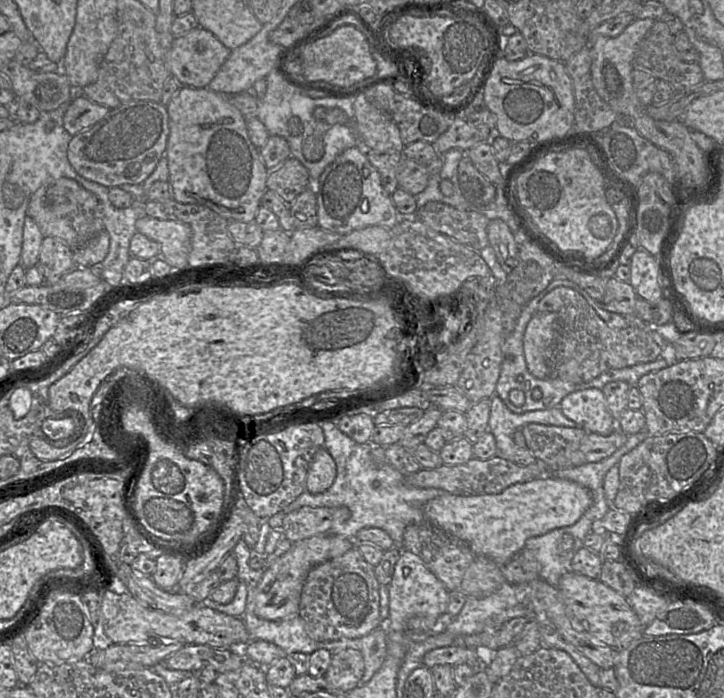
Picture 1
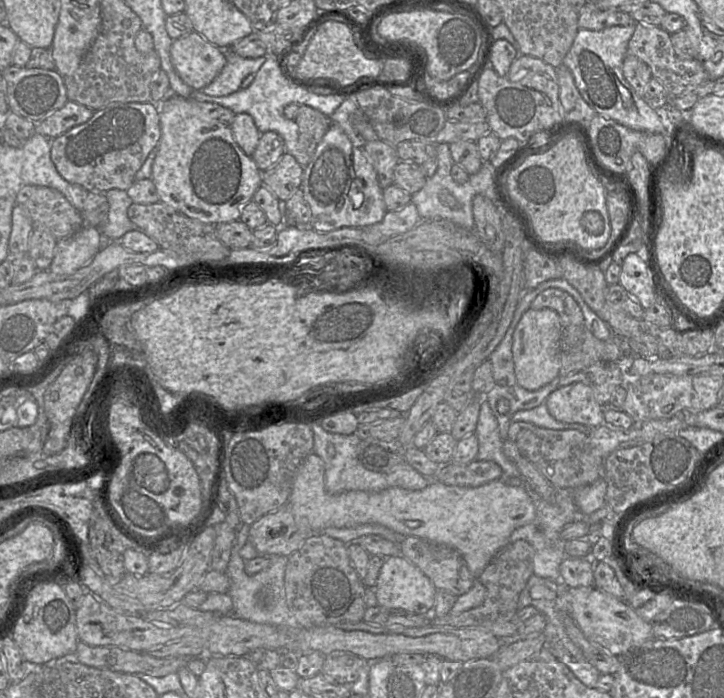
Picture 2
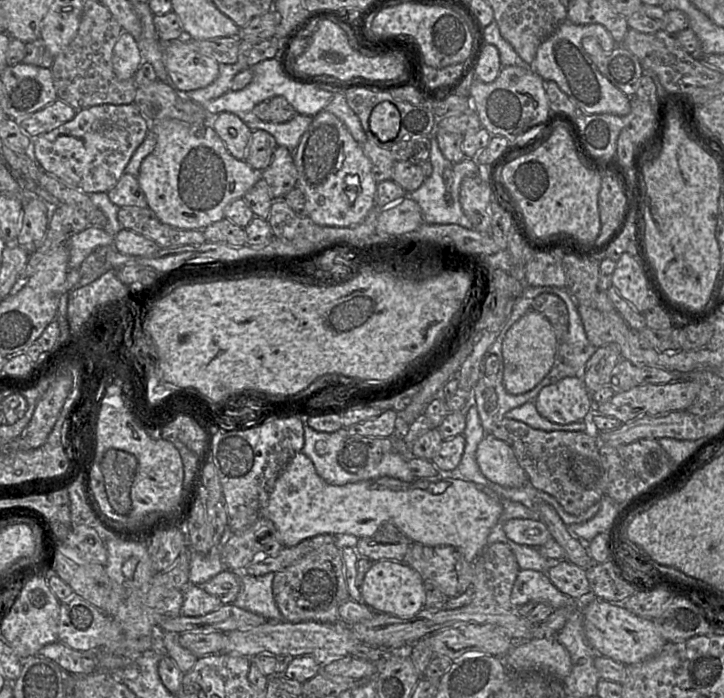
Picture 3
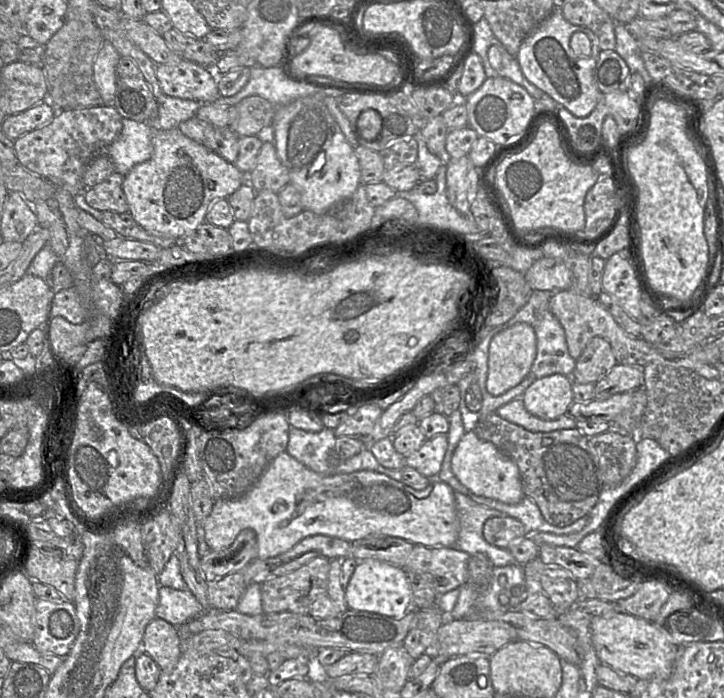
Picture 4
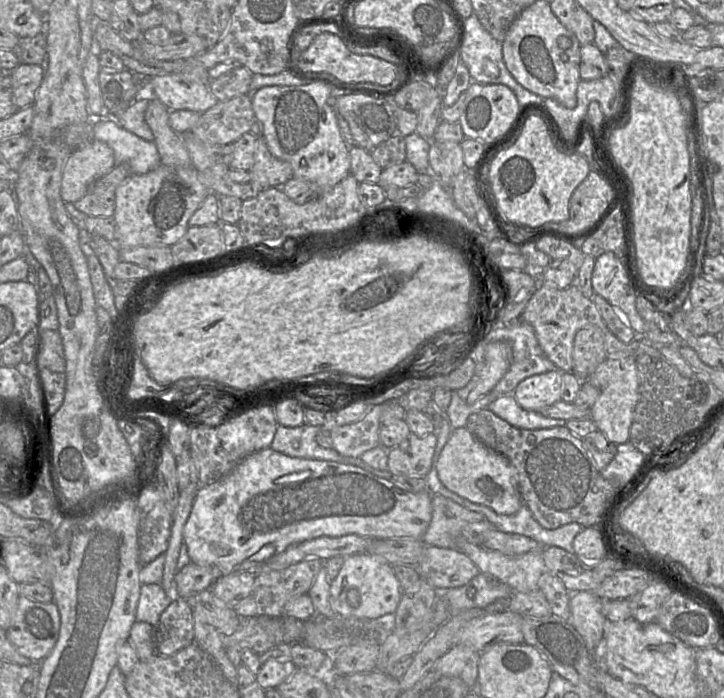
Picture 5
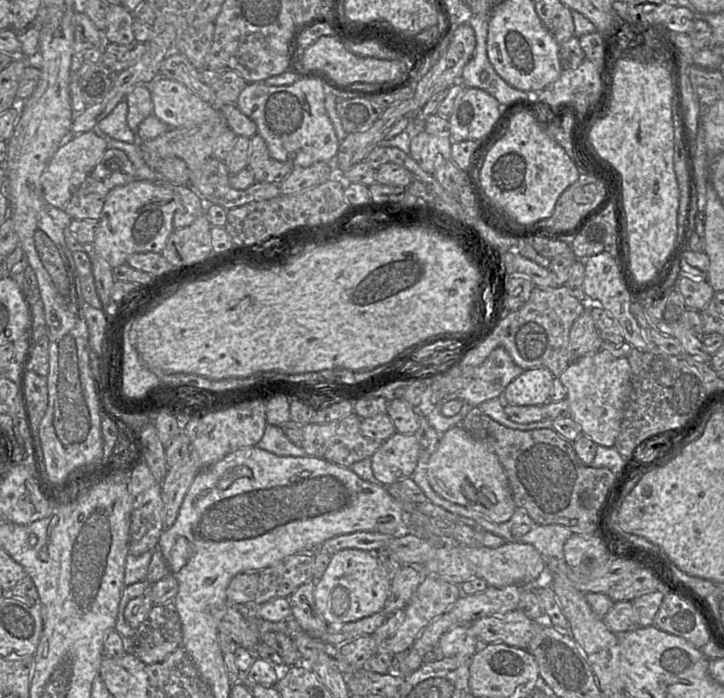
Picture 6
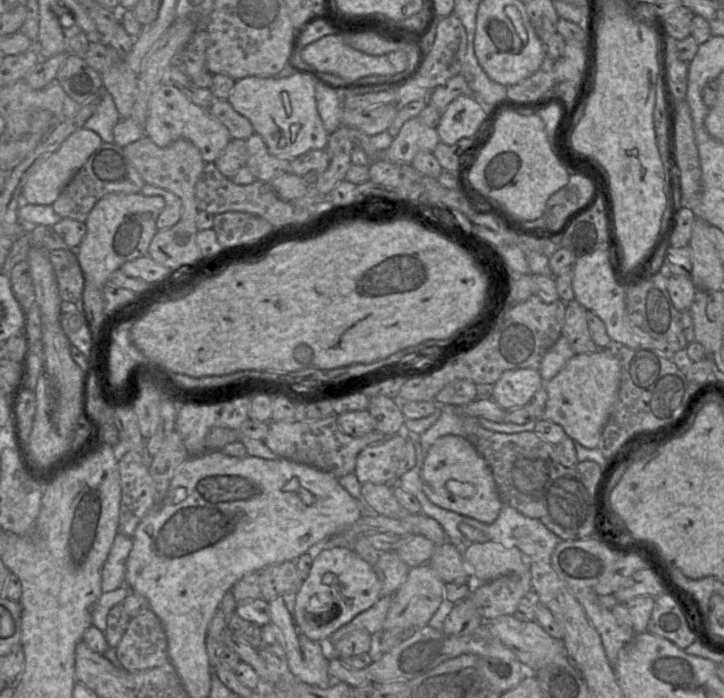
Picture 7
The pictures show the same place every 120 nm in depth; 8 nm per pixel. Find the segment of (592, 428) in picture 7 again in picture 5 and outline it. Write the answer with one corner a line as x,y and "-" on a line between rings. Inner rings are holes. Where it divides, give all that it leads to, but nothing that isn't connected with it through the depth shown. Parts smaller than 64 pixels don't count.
607,357
582,382
589,382
600,389
598,399
590,408
590,419
595,424
597,430
602,432
610,442
616,445
629,442
633,412
638,401
638,374
635,358

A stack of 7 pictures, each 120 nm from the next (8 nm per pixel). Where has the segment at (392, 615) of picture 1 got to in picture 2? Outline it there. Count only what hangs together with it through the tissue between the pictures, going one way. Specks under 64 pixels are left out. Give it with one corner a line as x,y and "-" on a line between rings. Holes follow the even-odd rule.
401,554
385,558
373,591
378,605
388,609
402,609
412,614
430,614
435,604
436,588
433,583

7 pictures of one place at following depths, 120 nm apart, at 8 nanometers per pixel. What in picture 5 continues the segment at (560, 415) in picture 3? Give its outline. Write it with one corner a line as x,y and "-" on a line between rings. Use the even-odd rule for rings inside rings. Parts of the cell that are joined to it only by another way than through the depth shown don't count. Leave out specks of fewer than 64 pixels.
554,369
527,377
513,391
514,399
522,409
534,412
540,412
559,402
562,394
562,373

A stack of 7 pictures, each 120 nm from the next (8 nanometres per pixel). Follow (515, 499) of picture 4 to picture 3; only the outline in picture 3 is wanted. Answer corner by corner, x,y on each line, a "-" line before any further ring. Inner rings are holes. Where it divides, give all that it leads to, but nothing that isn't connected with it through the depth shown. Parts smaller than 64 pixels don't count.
486,434
481,440
475,458
482,474
495,484
519,488
528,483
527,475
512,448
491,434

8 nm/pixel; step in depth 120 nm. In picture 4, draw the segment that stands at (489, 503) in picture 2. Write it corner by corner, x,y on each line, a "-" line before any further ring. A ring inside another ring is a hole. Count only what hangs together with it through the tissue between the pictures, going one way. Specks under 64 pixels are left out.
285,451
280,453
269,463
263,474
257,480
257,482
243,496
236,499
218,500
214,504
213,509
210,515
205,520
203,526
204,540
210,550
219,551
228,548
234,542
234,540
242,530
252,529
255,531
257,537
257,559
266,559
278,556
291,549
300,540
314,535
326,535
336,537
345,541
349,541
351,543
369,537
391,536
404,539
412,543
413,545
423,545
426,547
454,547
456,545
459,532
459,519
456,509
454,492
455,491
451,488
451,486
449,486
445,482
429,484
423,490
415,490
400,481
394,480
386,476
385,474
369,470
356,471
348,474
340,473
334,475
321,475
310,470

